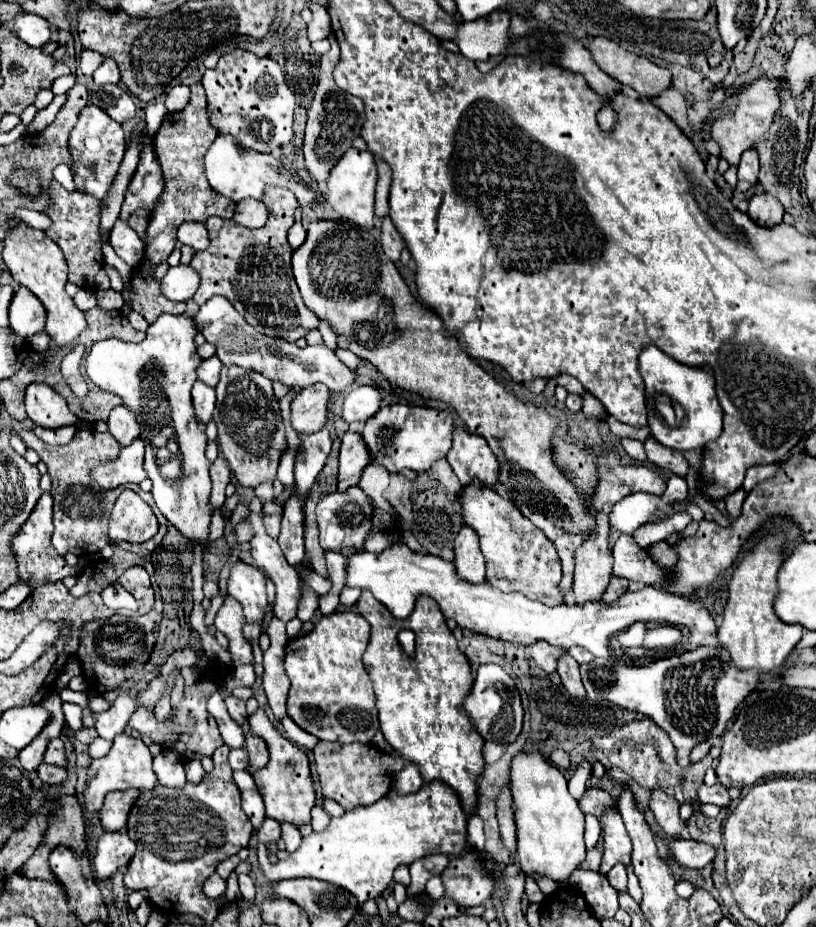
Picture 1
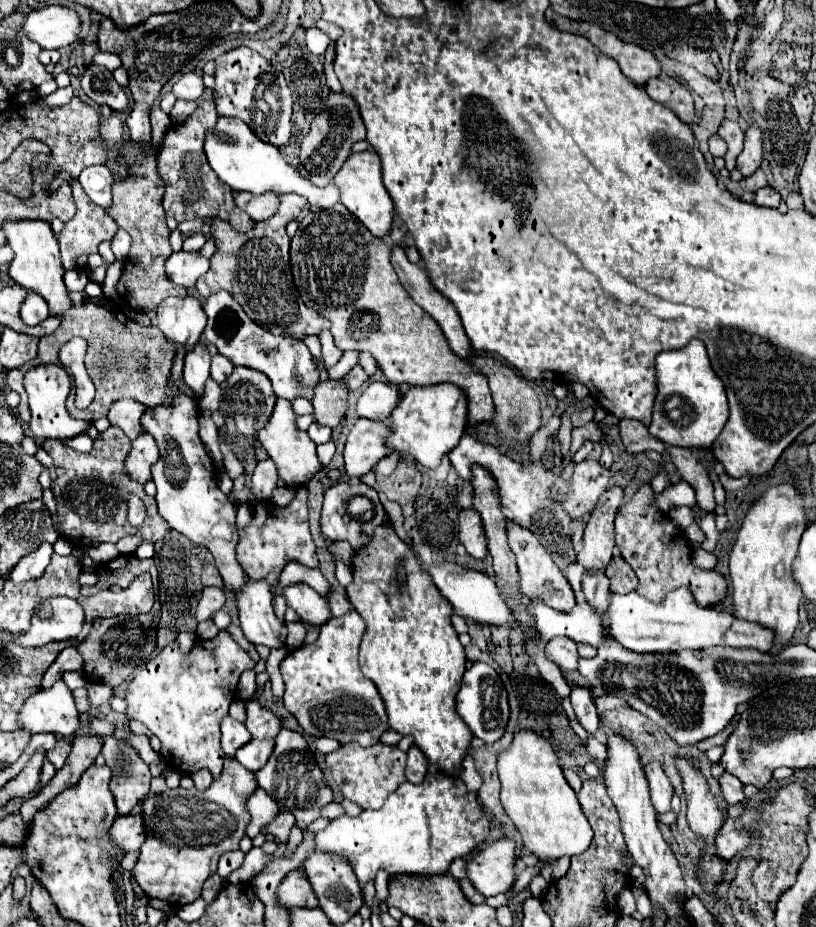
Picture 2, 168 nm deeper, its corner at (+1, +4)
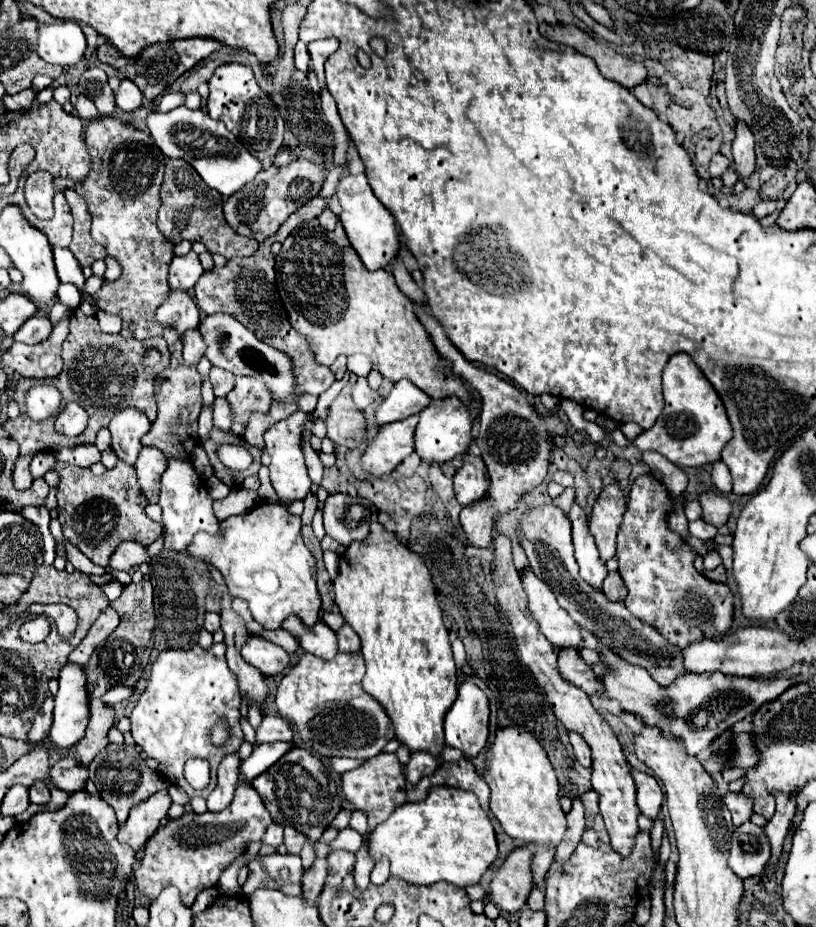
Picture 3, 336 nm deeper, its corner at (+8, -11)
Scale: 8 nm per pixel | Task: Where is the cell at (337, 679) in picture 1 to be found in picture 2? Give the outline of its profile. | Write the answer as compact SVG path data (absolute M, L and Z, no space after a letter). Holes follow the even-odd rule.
M351 608L351 614L331 618L323 624L319 640L291 650L281 662L285 708L297 718L307 734L335 738L341 744L359 742L361 746L373 746L387 730L383 700L375 684L361 674L357 662L363 632L365 620L355 608Z

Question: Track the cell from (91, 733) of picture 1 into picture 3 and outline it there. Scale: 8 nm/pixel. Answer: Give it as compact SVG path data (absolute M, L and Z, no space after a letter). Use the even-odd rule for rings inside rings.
M108 744L106 751L100 751L100 755L96 755L96 759L88 765L90 781L94 781L100 795L104 797L104 801L108 805L112 805L120 825L128 819L128 813L134 805L138 805L140 801L144 801L152 793L168 787L168 781L146 765L140 751L120 751L123 747L124 745Z

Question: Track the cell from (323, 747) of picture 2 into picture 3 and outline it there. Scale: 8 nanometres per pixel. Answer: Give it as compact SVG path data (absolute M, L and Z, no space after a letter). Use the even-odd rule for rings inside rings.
M332 757L330 759L332 769L338 771L338 773L346 773L346 771L350 771L354 767L364 765L364 763L366 763L366 759L348 759L348 757Z

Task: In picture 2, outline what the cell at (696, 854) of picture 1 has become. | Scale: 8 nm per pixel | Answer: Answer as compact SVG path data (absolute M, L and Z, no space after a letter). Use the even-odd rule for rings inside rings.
M733 830L733 832L729 832L729 834L719 834L717 840L715 840L715 846L717 846L719 858L729 860L729 858L733 858L737 852L741 852L743 848L749 846L749 832Z

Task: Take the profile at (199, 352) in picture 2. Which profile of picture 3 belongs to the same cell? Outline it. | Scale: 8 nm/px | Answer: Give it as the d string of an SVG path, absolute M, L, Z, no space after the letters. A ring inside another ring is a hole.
M192 329L184 335L184 361L188 365L198 365L198 361L204 355L204 339L198 329Z

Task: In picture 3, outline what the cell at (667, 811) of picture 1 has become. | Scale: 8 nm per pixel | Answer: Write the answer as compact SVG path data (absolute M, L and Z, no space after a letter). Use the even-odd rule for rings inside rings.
M632 769L632 779L636 785L636 799L638 799L638 809L650 817L656 819L660 813L660 805L662 805L662 789L658 785L658 781L642 771Z

